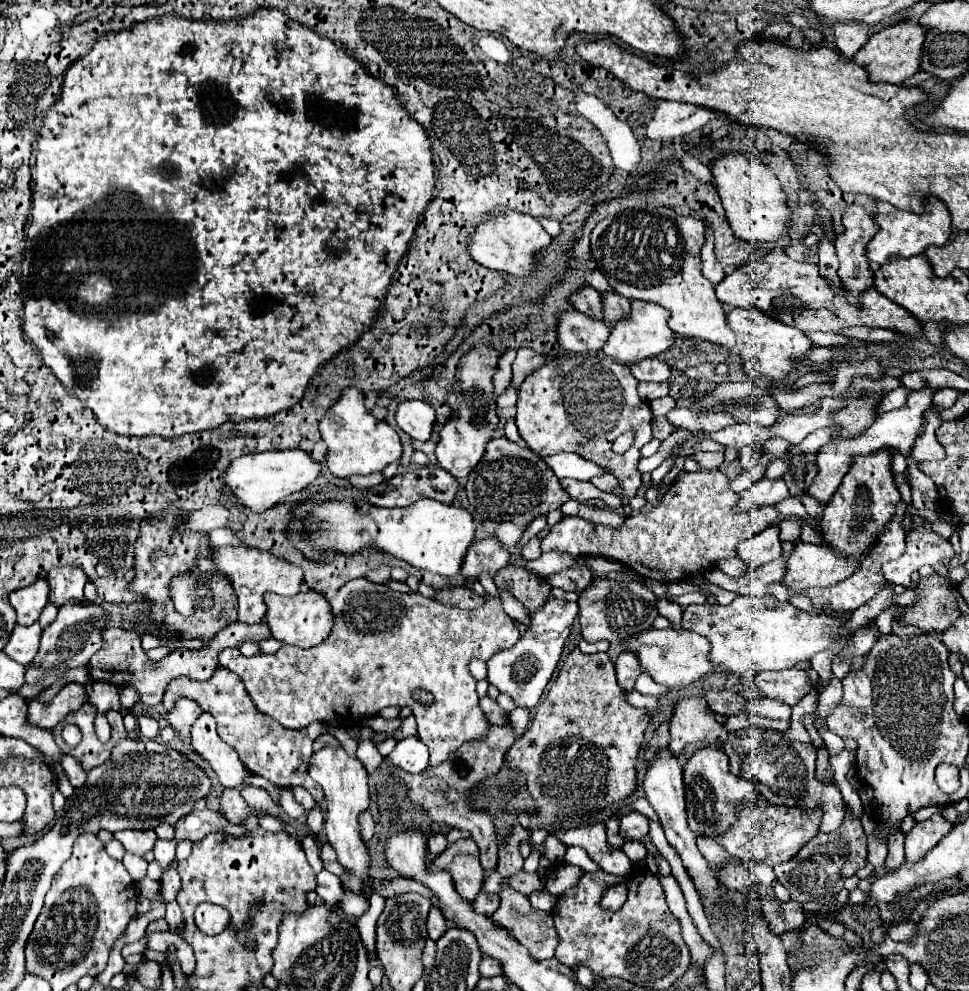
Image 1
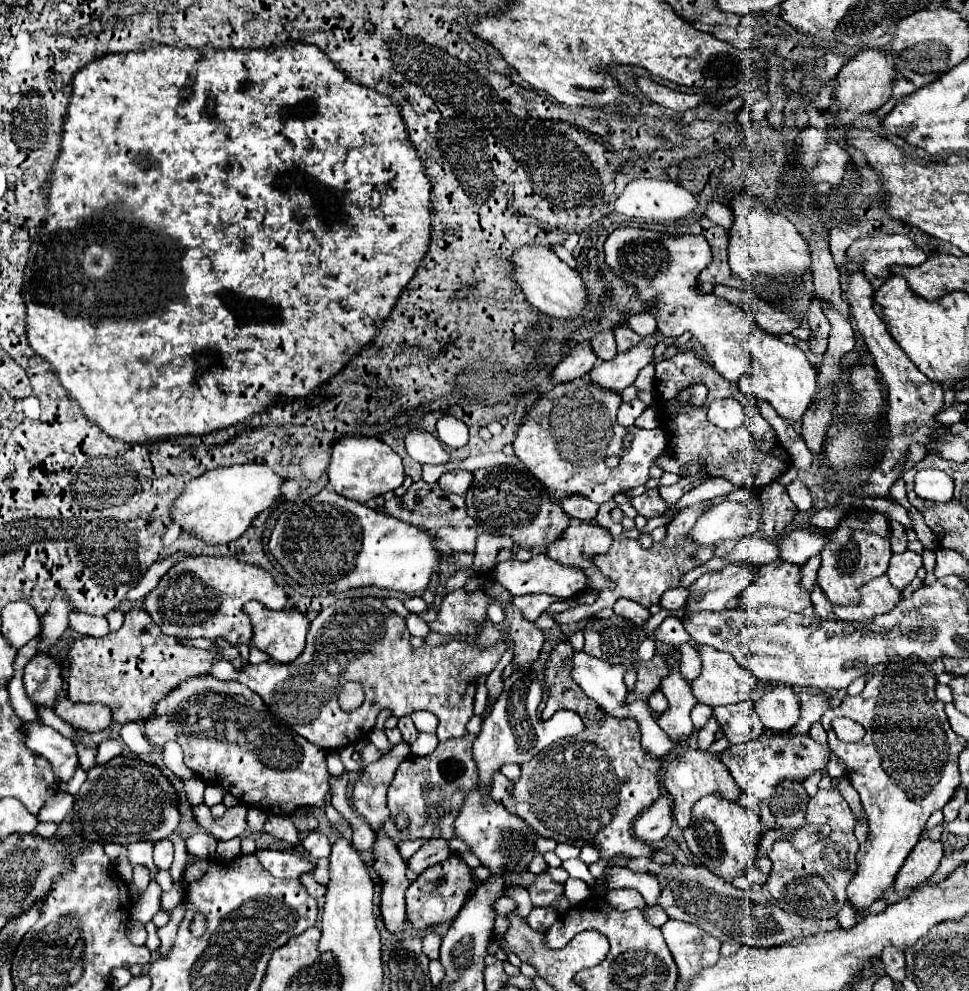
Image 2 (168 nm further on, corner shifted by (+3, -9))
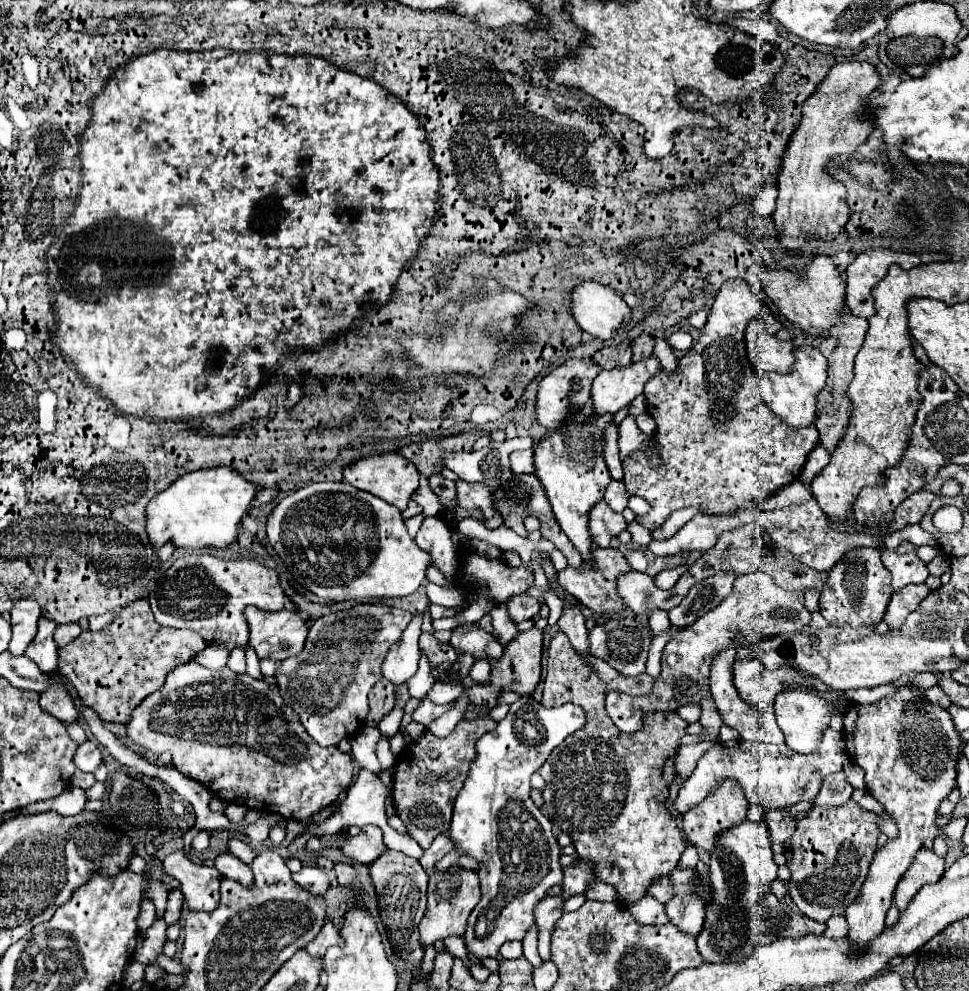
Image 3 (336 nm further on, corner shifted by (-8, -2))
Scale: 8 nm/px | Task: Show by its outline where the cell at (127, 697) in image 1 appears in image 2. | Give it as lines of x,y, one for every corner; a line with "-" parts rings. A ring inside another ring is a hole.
69,698
55,700
53,712
71,724
73,728
81,728
87,732
99,732
107,726
111,726
112,712
103,704
83,704
83,702
71,702

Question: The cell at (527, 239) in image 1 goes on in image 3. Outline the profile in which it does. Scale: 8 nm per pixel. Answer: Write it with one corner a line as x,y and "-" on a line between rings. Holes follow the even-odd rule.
592,281
574,287
570,303
574,303
576,323
586,333
602,341
610,341
616,329
620,329
632,317
632,309
626,305
622,295

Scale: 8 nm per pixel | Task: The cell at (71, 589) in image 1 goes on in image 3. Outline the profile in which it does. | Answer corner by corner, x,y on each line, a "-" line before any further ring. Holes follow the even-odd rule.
40,617
38,619
38,631
32,645
26,649
26,657
32,659
40,671
56,671
58,665
58,645
54,643
54,631
56,623
50,623
50,619

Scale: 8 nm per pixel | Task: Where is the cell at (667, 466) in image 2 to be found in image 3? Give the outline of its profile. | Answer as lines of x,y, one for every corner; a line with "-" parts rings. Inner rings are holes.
626,417
620,423
620,457
626,457
628,453
636,451
636,449
646,449
650,453
650,463
652,465
660,465
660,457
654,451
652,439
648,435
642,435
636,427
634,427
634,417

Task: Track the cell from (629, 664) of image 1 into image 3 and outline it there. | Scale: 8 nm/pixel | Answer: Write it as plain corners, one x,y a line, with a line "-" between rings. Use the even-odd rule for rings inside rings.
766,573
740,575
734,581
732,593
710,613
696,623
684,627
664,647
662,673
654,681
652,693
646,697
630,697
625,693
610,691
605,699
605,709
622,733
634,733
642,729
642,717
654,711
676,711
686,703
700,705
710,697
710,665
714,657
724,649
738,649
740,645
756,643
758,639
772,639
782,633
802,631
810,623
810,613
804,607
802,595
790,595
774,583

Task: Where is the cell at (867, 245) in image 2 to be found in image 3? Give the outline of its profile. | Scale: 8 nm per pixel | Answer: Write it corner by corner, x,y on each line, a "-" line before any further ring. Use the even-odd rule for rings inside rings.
870,249
860,253
846,269
846,305
856,317
872,317
876,313
874,303
870,299
870,291
876,283
880,283
888,271
888,267
896,263
902,269
912,269
920,265
918,255
910,253
894,253
888,249

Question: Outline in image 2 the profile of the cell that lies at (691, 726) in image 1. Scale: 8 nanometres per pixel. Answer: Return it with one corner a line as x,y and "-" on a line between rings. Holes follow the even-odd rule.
687,748
683,754
679,754
675,758
669,758
667,764
665,764
663,786
673,800
673,814
677,818
679,828
685,828
689,824
691,806
699,798
703,798
711,792
719,792
727,800
737,800
739,792
741,792
739,786
735,786
735,780
731,778
727,766
723,766
721,754
713,754
713,752
703,750
703,748

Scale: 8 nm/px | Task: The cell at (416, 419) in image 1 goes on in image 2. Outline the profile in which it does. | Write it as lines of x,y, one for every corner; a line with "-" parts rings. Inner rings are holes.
413,428
405,434
405,448
409,456
421,464
443,464
449,460
441,442
421,428

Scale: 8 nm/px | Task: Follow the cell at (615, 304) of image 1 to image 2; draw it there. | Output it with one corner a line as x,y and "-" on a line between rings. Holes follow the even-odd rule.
615,326
613,334
617,338
617,350
627,350
631,346
635,346
635,342
639,342
639,334
635,330
631,330
629,326

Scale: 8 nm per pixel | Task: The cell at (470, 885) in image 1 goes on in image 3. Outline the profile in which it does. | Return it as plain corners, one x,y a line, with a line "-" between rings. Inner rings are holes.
450,867
446,871
432,873
428,885
428,907
418,927
422,947
434,945
436,941
442,941
452,935
464,935
468,915
476,907
478,899
480,899
480,885
478,885
478,875
474,875
474,871

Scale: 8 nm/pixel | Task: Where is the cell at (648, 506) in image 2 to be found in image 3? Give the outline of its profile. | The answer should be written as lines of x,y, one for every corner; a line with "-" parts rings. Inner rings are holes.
744,279
726,281
710,307
708,321
698,343
680,359
678,371
674,375
658,371
658,375
646,383
646,411
658,425
652,443
664,465
652,467
646,451
632,451
622,459
622,467
628,493
650,503
650,511
646,515
636,515
636,521
648,531
662,527
670,513
684,507
698,507
698,511
704,515
728,515
742,509
756,511
756,503
766,501
780,487
798,479
810,451
818,445
816,427
802,431
790,431
790,427
782,427
782,423
774,419
770,407
766,407
764,399
754,393
754,387
758,387
758,375
750,363
750,357
742,355
744,333
754,317
764,321
768,333
782,329
780,321
774,319
766,305
754,309
754,293

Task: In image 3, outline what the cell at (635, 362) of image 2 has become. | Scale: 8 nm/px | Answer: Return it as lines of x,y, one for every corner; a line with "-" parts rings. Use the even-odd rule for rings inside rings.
652,357
642,363
632,363
624,369
600,371
592,383
592,403
596,417
604,413
618,413
642,395
646,381
658,373
658,361

